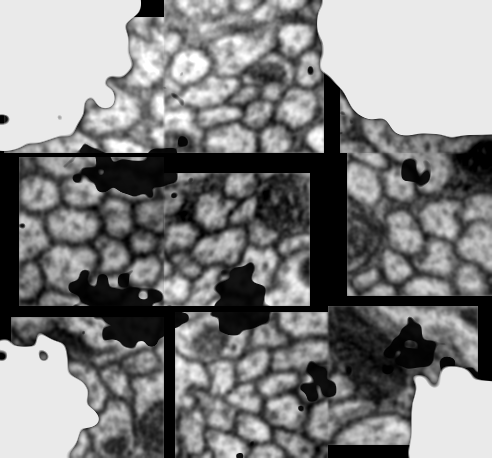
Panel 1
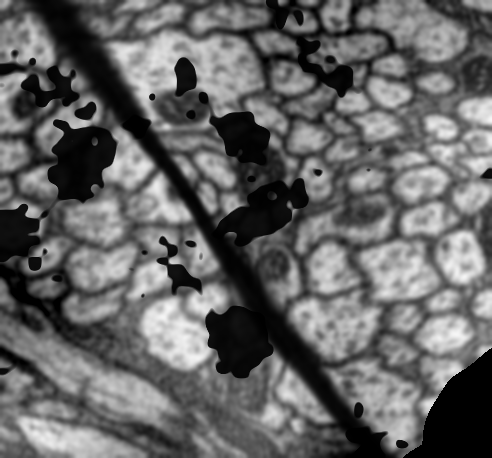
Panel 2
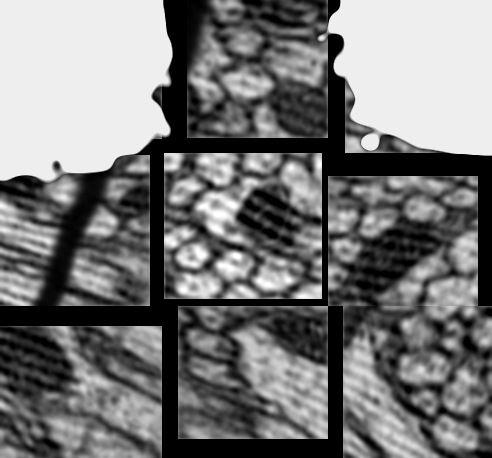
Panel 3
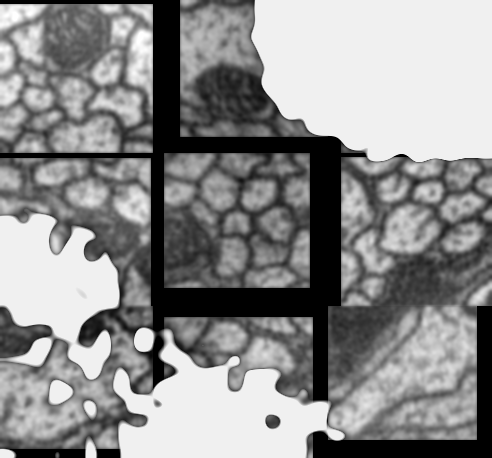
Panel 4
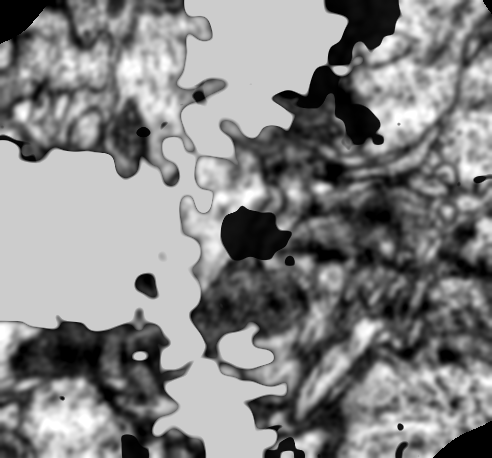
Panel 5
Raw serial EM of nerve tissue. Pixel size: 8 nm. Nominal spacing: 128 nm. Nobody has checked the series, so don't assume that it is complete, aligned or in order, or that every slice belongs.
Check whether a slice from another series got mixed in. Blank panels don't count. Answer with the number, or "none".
5

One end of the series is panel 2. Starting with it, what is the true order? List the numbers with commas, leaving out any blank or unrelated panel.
2, 1, 4, 3

